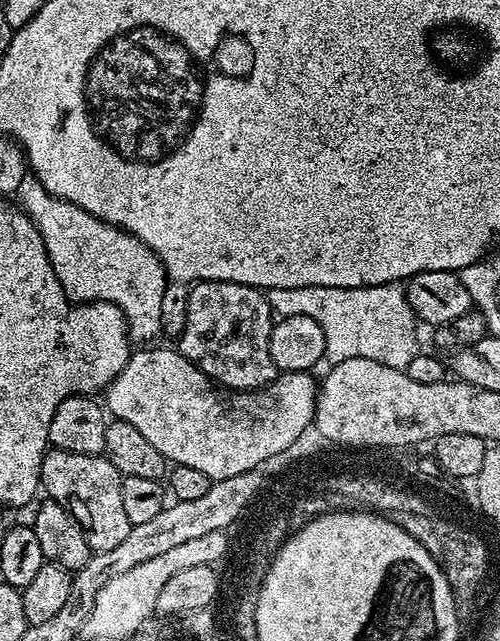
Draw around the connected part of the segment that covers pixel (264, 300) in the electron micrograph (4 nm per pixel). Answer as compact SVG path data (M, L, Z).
M202 280L187 292L178 351L225 389L250 392L272 383L278 369L270 358L274 313L267 295L259 288L225 280Z

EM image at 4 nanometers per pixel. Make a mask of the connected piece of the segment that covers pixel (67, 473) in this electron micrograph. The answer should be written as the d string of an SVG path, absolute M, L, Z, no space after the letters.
M52 448L44 453L40 482L43 491L57 500L82 526L93 553L114 550L130 534L133 524L126 518L122 506L122 477L107 456L74 454L61 448Z

